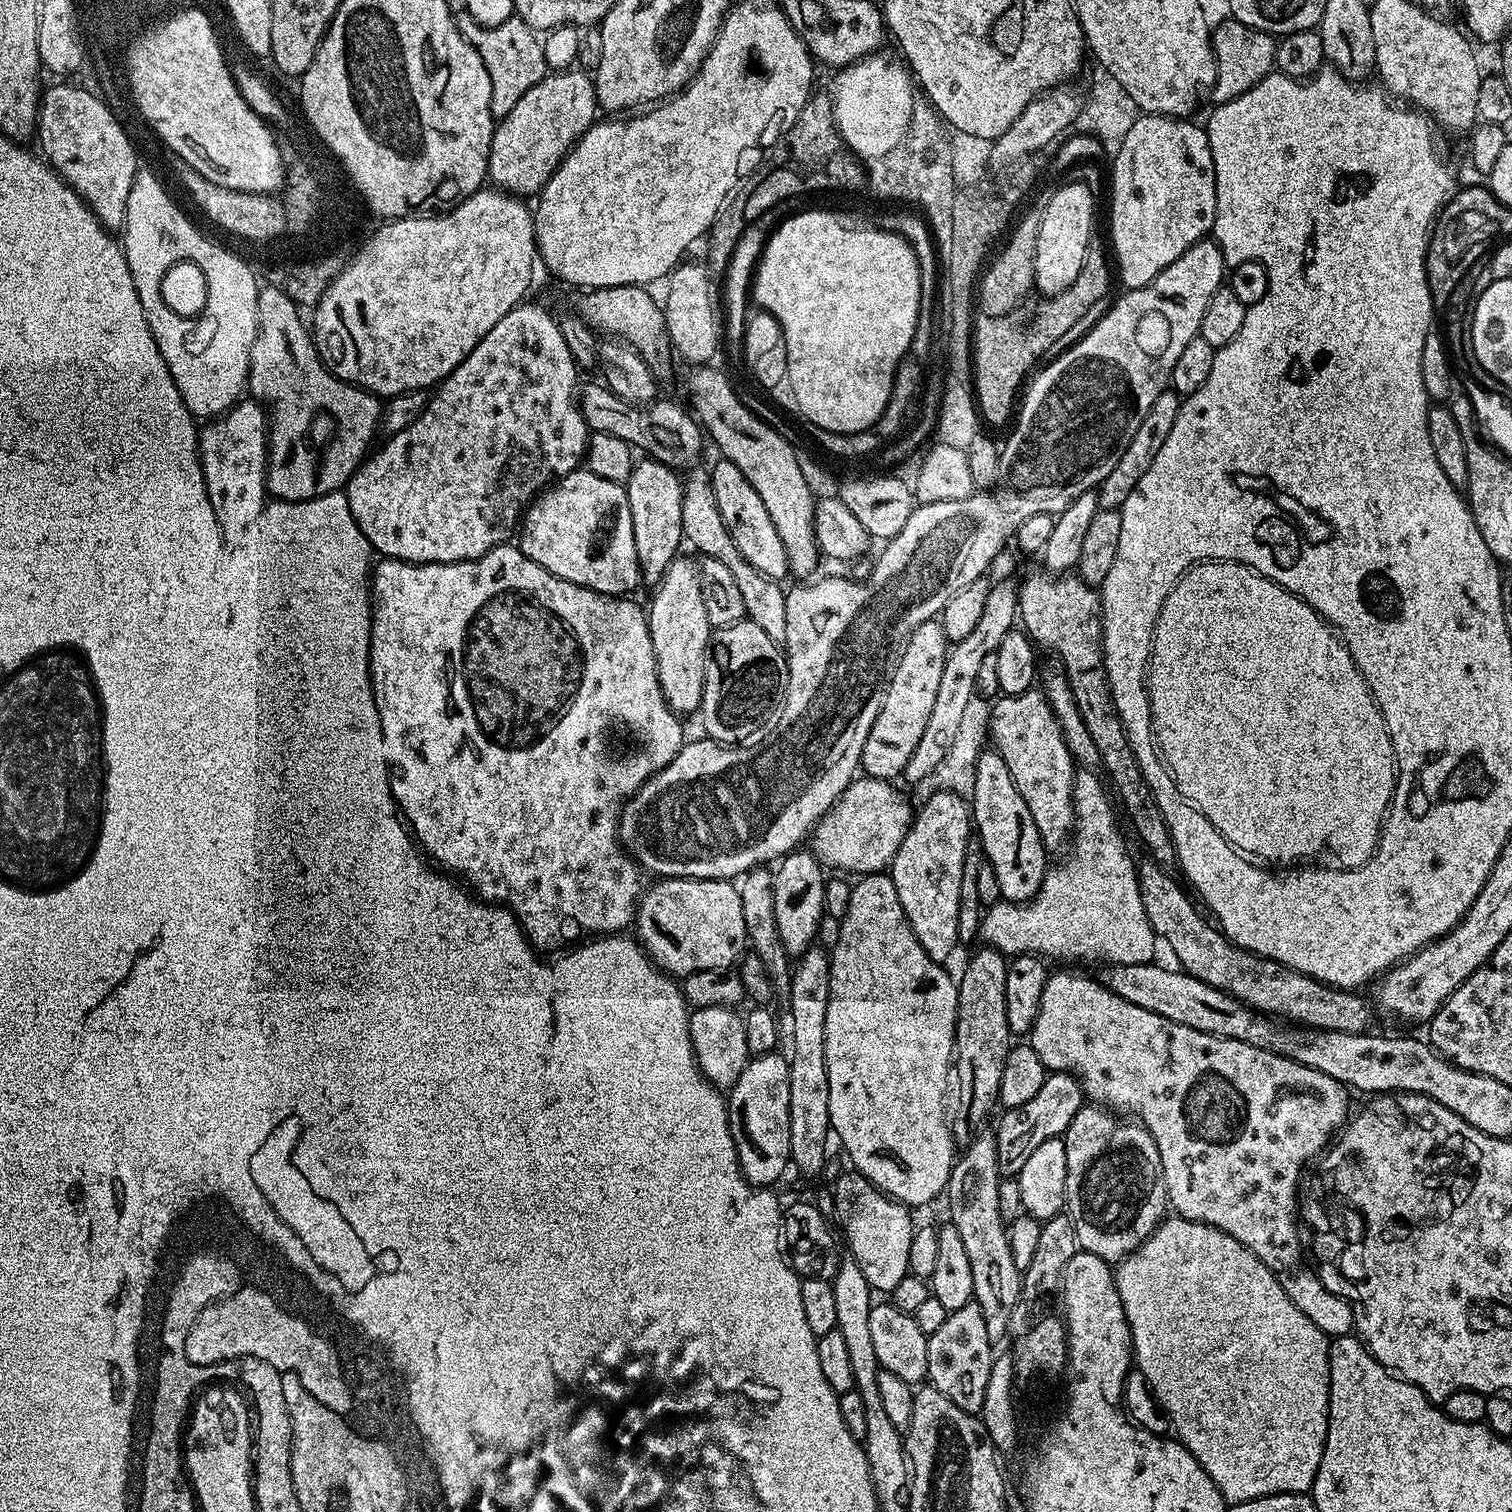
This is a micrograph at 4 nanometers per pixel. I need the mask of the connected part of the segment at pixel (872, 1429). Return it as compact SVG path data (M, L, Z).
M851 1258L841 1259L831 1284L837 1315L835 1329L841 1332L843 1341L846 1342L847 1353L850 1354L850 1369L853 1371L854 1392L860 1395L860 1400L864 1403L862 1443L864 1452L868 1456L868 1464L872 1468L872 1481L876 1484L876 1495L884 1506L905 1504L908 1500L910 1473L908 1459L904 1453L904 1438L902 1432L895 1429L890 1422L882 1407L881 1395L878 1394L878 1374L881 1366L878 1362L878 1354L874 1354L870 1335L870 1310L874 1303L874 1289L866 1282L866 1274L862 1274L862 1270Z

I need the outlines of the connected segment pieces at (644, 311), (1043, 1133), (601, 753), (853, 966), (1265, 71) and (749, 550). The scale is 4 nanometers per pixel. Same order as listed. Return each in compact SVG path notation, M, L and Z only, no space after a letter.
M635 284L617 288L593 288L581 295L584 297L580 300L578 313L596 334L605 332L605 337L622 338L634 346L641 358L652 367L657 381L664 382L672 376L674 349L668 343L664 309L648 291L647 287Z
M1054 1072L1044 1079L1042 1090L1026 1102L1026 1106L1009 1108L1003 1113L1000 1125L994 1128L996 1134L996 1167L1005 1177L1015 1178L1020 1175L1026 1158L1038 1150L1042 1142L1055 1136L1063 1137L1064 1132L1074 1122L1078 1110L1085 1107L1086 1097L1079 1080L1070 1072Z
M512 542L499 544L498 547L492 548L476 560L459 560L453 564L412 564L408 560L380 558L375 561L371 576L378 576L378 590L382 590L382 608L372 608L372 633L369 636L369 678L374 690L374 702L378 710L378 718L382 726L382 750L384 751L384 759L390 769L389 779L396 785L397 791L405 799L407 827L414 834L418 834L428 824L442 824L442 828L446 828L446 832L448 832L448 828L450 828L450 832L456 832L456 830L488 830L488 840L498 840L498 852L465 852L460 857L461 861L465 863L471 860L484 860L484 864L500 864L500 886L508 886L506 888L507 905L516 916L517 924L523 928L524 934L533 949L560 947L560 949L563 949L565 946L575 945L585 938L623 933L627 929L624 927L627 924L629 927L636 919L636 906L645 891L646 883L644 884L644 879L646 879L646 876L640 865L624 850L620 838L622 809L627 804L628 798L633 796L654 773L661 772L680 753L681 748L686 743L684 728L680 725L681 717L673 712L660 689L658 670L656 669L656 655L652 645L652 635L648 629L648 618L645 609L643 607L640 609L632 601L632 598L607 596L601 592L578 586L574 582L566 582L562 578L550 574L550 570L538 566L538 562L526 558L524 551Z
M873 872L873 873L871 873L871 874L864 874L864 875L861 875L861 876L860 876L860 877L859 877L859 879L857 879L857 880L860 880L860 881L858 881L858 882L856 882L856 881L855 881L855 883L853 883L853 884L852 884L852 885L851 885L851 890L852 890L852 893L851 893L851 894L850 894L850 896L849 896L849 905L848 905L848 906L846 906L846 912L845 912L845 914L844 914L844 916L843 916L843 917L841 917L841 918L840 918L840 919L839 919L839 920L838 920L838 926L840 926L840 933L838 933L838 934L837 934L837 936L836 936L836 945L834 945L834 946L833 946L833 945L831 945L831 948L830 948L830 955L831 955L831 957L832 957L832 961L831 961L831 962L830 962L830 1002L829 1002L829 1003L828 1003L828 1005L827 1005L827 1006L826 1006L826 1078L830 1078L830 1122L831 1122L831 1123L832 1123L832 1126L831 1126L831 1131L832 1131L832 1132L833 1132L833 1133L834 1133L834 1136L835 1136L835 1139L836 1139L836 1136L837 1136L837 1138L838 1138L838 1139L840 1139L840 1144L841 1144L841 1146L842 1146L842 1147L844 1147L844 1152L845 1152L845 1154L846 1154L846 1155L848 1155L848 1160L849 1160L849 1162L850 1162L850 1163L852 1163L852 1164L849 1164L849 1165L851 1165L851 1167L852 1167L852 1168L853 1168L853 1169L855 1169L855 1171L858 1171L858 1172L861 1172L861 1173L862 1173L862 1174L863 1174L863 1176L865 1176L865 1178L866 1178L866 1179L867 1179L867 1180L869 1180L869 1181L870 1181L870 1183L872 1183L872 1185L874 1185L874 1186L875 1186L875 1187L876 1187L876 1188L877 1188L877 1189L878 1189L878 1190L882 1190L882 1191L883 1191L883 1192L885 1192L885 1194L887 1194L887 1195L888 1195L888 1196L890 1196L890 1197L892 1197L892 1199L894 1199L894 1200L899 1200L899 1201L900 1201L900 1203L902 1203L902 1204L906 1204L906 1205L909 1205L909 1206L915 1206L915 1204L928 1204L928 1203L930 1203L930 1202L931 1202L931 1200L932 1200L932 1199L934 1199L934 1198L935 1198L935 1196L936 1196L936 1195L938 1195L938 1194L939 1194L939 1192L940 1192L940 1195L941 1195L941 1193L943 1193L943 1192L944 1192L944 1191L945 1191L945 1189L947 1189L947 1187L948 1187L948 1179L949 1179L949 1178L950 1178L950 1174L951 1174L951 1173L952 1173L952 1165L953 1165L953 1163L954 1163L954 1152L953 1152L953 1156L952 1156L952 1132L951 1132L951 1130L950 1130L950 1129L948 1129L948 1116L947 1116L947 1114L946 1114L946 1113L944 1113L944 1095L946 1095L946 1094L947 1094L947 1092L948 1092L948 1076L949 1076L949 1080L950 1080L950 1073L951 1073L951 1072L952 1072L952 1071L953 1071L953 1068L954 1068L954 1053L955 1053L955 1051L956 1051L956 1015L957 1015L957 1014L958 1014L958 994L957 994L957 993L956 993L956 990L957 990L957 987L958 987L958 984L957 984L957 981L956 981L956 980L955 980L955 979L954 979L954 976L951 976L951 974L950 974L950 973L948 973L948 972L947 972L947 970L946 970L946 969L944 969L944 967L945 967L945 965L944 965L944 964L943 964L943 963L941 963L941 961L938 961L938 960L932 960L932 959L931 959L931 958L929 958L929 956L928 956L928 955L927 955L927 954L926 954L926 950L922 950L922 946L921 946L921 945L920 945L920 943L919 943L919 942L918 942L918 938L917 938L917 937L916 937L916 935L915 935L915 934L914 934L914 930L913 930L913 929L912 929L912 927L911 927L911 926L910 926L910 922L909 922L909 921L908 921L908 919L907 919L907 918L906 918L906 914L905 914L905 913L904 913L904 911L903 911L903 910L902 910L902 902L898 902L898 890L894 890L894 882L893 882L893 881L892 881L892 877L891 877L891 875L888 875L888 874L885 874L885 873L884 873L884 872Z
M1225 18L1212 28L1212 53L1216 55L1216 84L1210 90L1213 105L1224 104L1266 78L1276 62L1277 41L1271 35L1242 22Z
M723 458L717 461L717 464L710 468L710 479L722 520L730 530L730 538L734 546L738 546L742 558L746 558L746 562L750 562L754 570L766 574L772 580L783 581L789 575L786 546L782 544L778 530L774 530L774 522L770 519L766 506L762 506L762 498L758 498L758 490L750 486L750 482L744 477L742 470L734 466L734 462Z

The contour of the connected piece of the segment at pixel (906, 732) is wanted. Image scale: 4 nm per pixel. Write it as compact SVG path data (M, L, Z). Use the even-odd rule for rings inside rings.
M939 619L922 622L918 630L909 632L878 710L878 718L874 718L874 726L870 726L866 746L860 755L860 768L867 775L891 781L896 778L892 776L899 777L903 773L914 750L918 750L918 741L926 730L926 722L930 722L930 710L934 710L934 701L938 699L938 682L942 682L942 666L948 657L949 647L950 642Z

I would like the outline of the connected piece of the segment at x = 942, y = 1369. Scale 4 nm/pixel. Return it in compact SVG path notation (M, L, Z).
M974 1302L947 1313L942 1326L929 1335L926 1350L928 1380L938 1390L942 1390L942 1394L946 1394L946 1398L950 1398L958 1410L976 1414L983 1409L993 1359L994 1346L986 1334L982 1310Z

